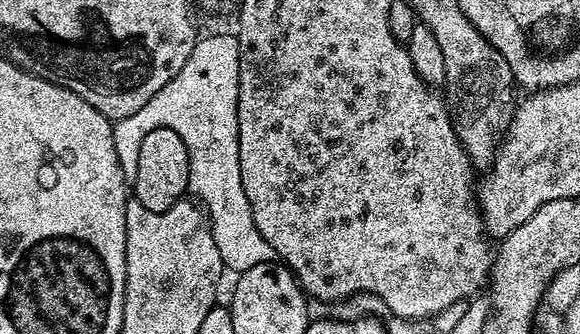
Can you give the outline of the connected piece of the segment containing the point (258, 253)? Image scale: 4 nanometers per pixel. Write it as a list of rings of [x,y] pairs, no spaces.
[[[236,35],[209,36],[198,39],[191,50],[191,58],[183,62],[183,70],[131,118],[113,124],[115,154],[119,154],[121,169],[126,178],[134,173],[135,157],[143,136],[156,127],[175,130],[187,146],[190,156],[188,191],[203,205],[209,229],[219,246],[221,263],[233,274],[251,270],[251,266],[274,263],[273,248],[259,234],[255,218],[251,218],[251,202],[243,194],[239,170],[239,42]]]

